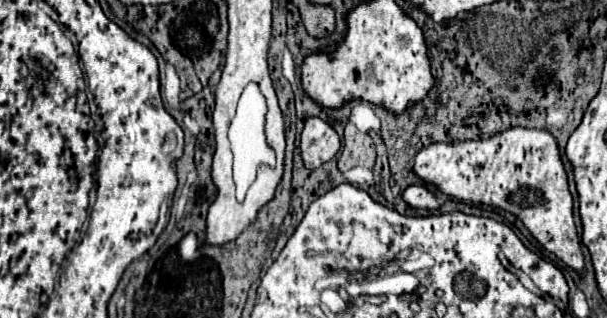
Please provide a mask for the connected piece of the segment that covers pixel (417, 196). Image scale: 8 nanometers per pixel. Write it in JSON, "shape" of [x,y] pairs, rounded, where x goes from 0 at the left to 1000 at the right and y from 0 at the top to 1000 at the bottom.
{"shape":[[[674,582],[664,601],[664,632],[680,651],[680,657],[707,657],[707,664],[720,664],[727,651],[727,638],[720,632],[720,619],[700,588],[700,582]]]}

